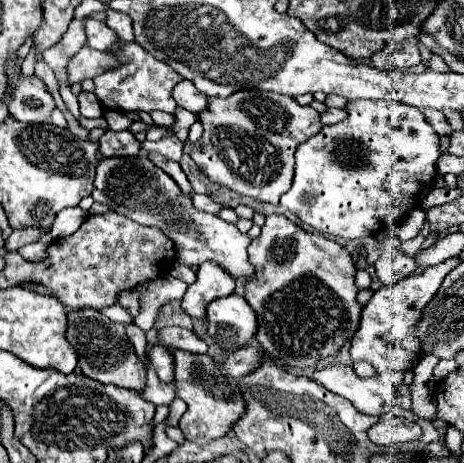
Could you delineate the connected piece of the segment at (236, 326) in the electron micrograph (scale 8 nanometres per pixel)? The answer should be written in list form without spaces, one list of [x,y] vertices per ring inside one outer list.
[[[240,294],[210,302],[206,322],[210,338],[224,350],[242,348],[256,334],[256,314]]]

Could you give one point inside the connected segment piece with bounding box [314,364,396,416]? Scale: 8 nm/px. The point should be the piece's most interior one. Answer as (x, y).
(369, 395)

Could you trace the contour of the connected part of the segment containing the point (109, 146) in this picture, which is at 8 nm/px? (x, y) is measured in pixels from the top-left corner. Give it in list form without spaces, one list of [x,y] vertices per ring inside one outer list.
[[[130,130],[124,132],[104,132],[100,142],[100,154],[102,156],[138,156],[140,154],[140,142],[134,138]]]

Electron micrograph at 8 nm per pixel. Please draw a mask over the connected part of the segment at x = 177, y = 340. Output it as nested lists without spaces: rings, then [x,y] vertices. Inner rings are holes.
[[[160,328],[158,338],[160,338],[160,344],[164,346],[174,346],[192,354],[208,352],[208,344],[196,332],[186,330],[186,328]]]

